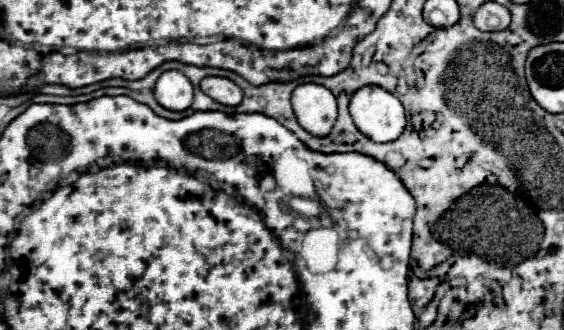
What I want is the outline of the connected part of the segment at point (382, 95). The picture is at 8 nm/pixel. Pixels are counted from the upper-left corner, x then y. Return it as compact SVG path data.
M381 86L359 88L349 102L355 126L375 142L391 142L405 128L405 112L401 102Z

